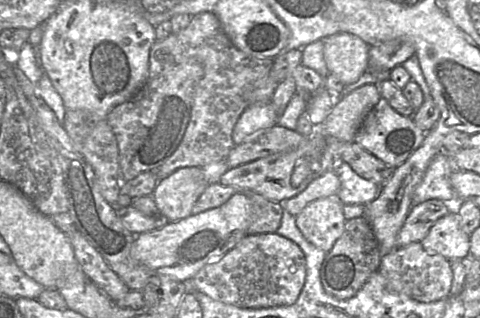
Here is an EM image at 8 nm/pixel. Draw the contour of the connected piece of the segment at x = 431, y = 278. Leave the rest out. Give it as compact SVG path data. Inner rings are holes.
M421 242L396 248L382 256L378 271L388 282L388 290L402 292L419 302L435 302L450 295L453 280L451 262L440 254L426 250Z

